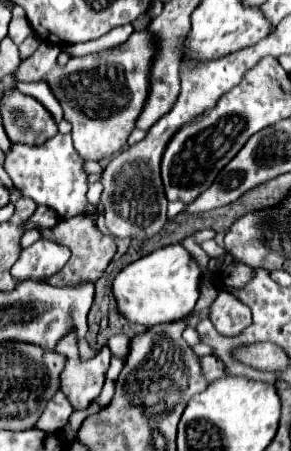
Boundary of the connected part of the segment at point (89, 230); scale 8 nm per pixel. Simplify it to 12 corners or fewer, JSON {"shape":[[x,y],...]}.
{"shape":[[85,216],[41,230],[71,258],[53,286],[95,282],[117,246]]}

